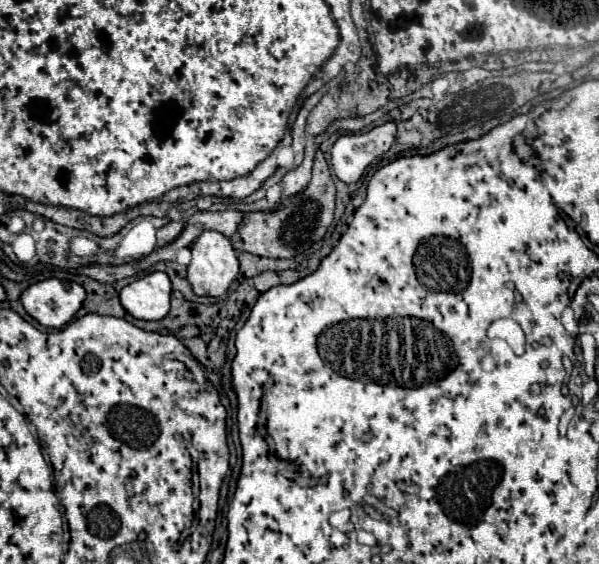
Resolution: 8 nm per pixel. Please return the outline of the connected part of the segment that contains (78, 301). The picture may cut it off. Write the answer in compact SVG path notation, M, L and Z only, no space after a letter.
M49 278L31 284L23 294L21 302L25 310L43 326L61 328L77 314L87 292L81 284Z

